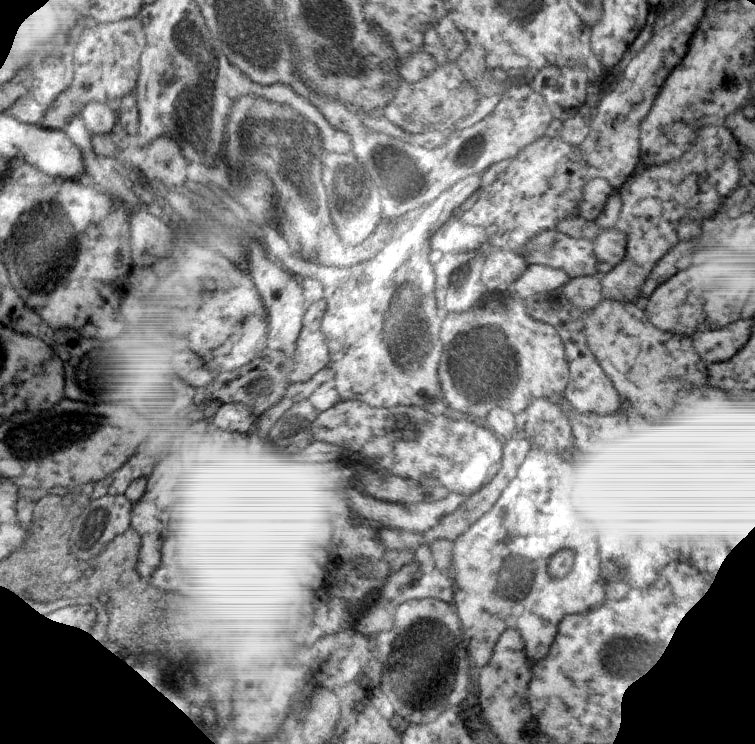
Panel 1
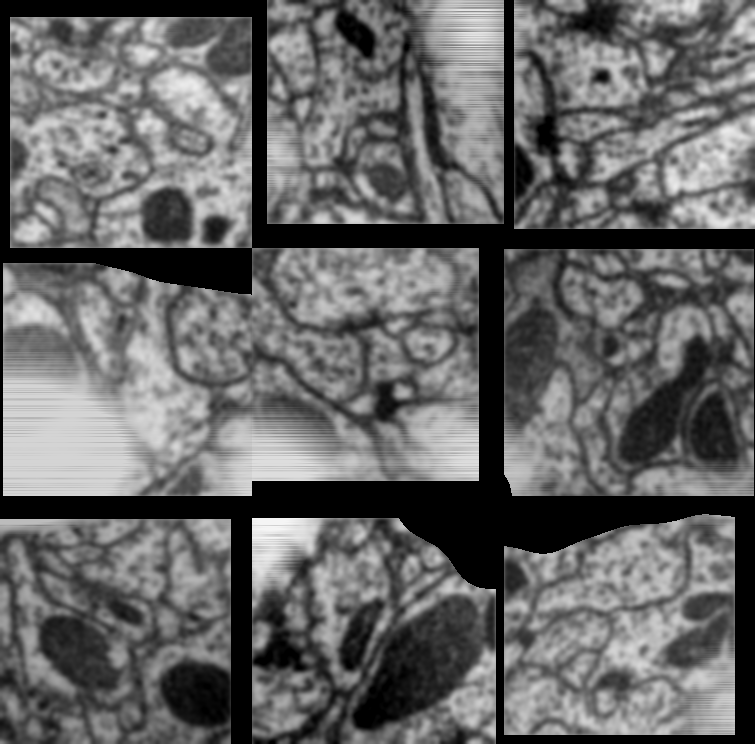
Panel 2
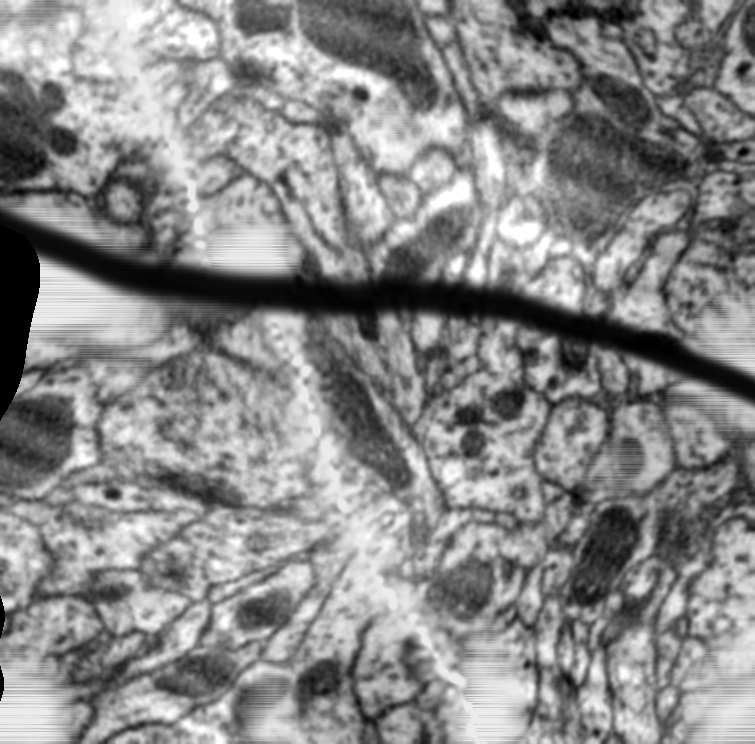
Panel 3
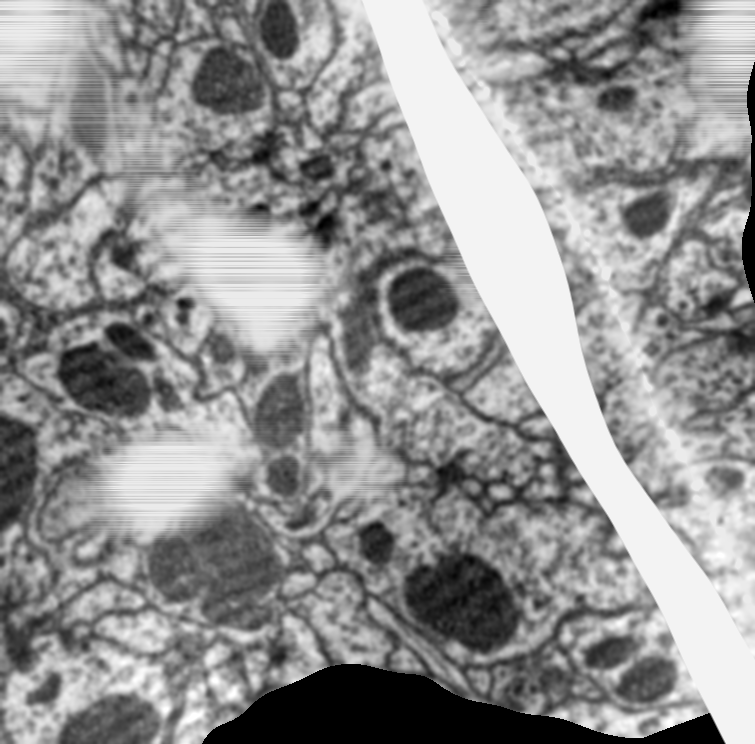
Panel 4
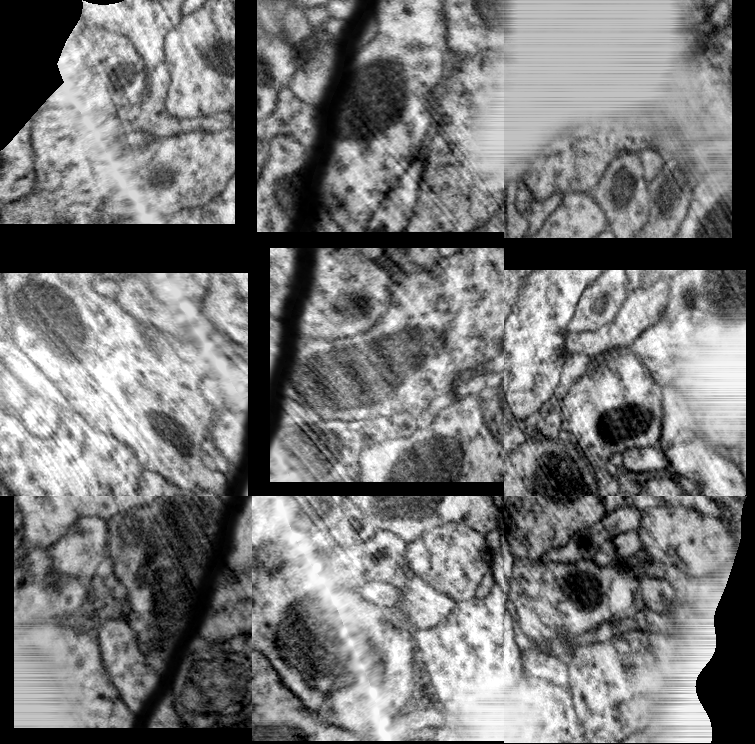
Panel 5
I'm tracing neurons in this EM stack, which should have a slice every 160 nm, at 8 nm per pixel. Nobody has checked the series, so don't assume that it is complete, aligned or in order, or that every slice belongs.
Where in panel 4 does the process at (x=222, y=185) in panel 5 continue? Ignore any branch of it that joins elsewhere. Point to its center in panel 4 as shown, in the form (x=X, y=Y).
(x=630, y=404)

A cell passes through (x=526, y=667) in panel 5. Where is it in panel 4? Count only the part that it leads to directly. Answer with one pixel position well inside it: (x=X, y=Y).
(x=30, y=129)

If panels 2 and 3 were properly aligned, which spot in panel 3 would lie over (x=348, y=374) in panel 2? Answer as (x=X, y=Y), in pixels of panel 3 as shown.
(x=220, y=553)

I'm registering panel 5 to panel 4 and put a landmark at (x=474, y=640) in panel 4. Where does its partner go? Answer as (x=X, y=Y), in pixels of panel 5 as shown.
(x=14, y=311)

